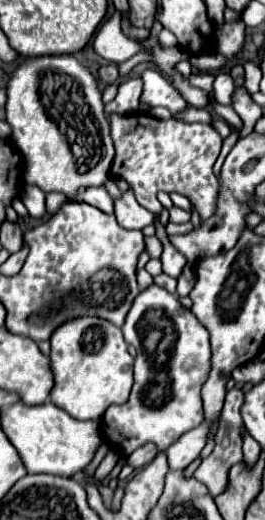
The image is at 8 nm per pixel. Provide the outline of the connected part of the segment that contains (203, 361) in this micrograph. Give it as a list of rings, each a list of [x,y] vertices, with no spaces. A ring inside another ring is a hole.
[[[151,285],[149,289],[137,295],[121,329],[123,329],[125,341],[133,345],[137,351],[137,357],[133,363],[135,383],[127,403],[111,405],[105,411],[101,419],[103,439],[111,449],[115,449],[121,455],[133,453],[135,449],[147,443],[153,443],[157,451],[165,451],[185,431],[195,429],[203,421],[199,391],[209,375],[209,363],[211,363],[209,333],[193,317],[189,309],[179,305],[177,295],[163,291],[159,285]],[[161,357],[167,357],[167,361],[159,363],[157,359]],[[159,371],[165,371],[169,375],[169,395],[163,401],[153,403],[151,399],[149,403],[147,397],[153,397],[153,395],[151,391],[145,391],[145,387],[155,383],[155,377]]]

